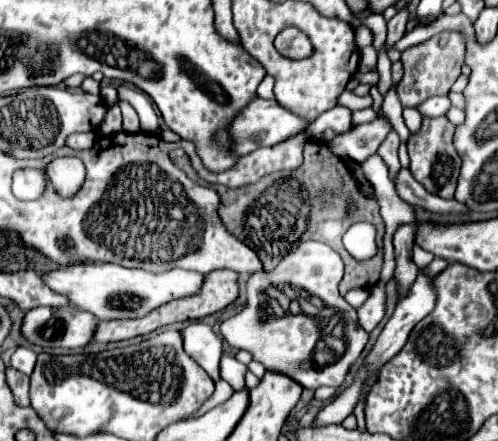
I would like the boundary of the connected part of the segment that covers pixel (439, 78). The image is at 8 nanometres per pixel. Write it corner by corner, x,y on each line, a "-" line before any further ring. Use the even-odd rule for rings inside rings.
457,31
445,33
403,51
401,63
405,67
405,75
397,87
403,107
419,107
425,99
433,95
449,95
451,85
461,75
461,67
465,65
465,49
467,49
465,39
-
445,33
448,39
445,39

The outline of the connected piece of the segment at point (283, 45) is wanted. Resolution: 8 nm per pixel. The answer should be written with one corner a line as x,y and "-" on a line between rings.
287,27
275,37
275,49
287,59
307,59
315,51
309,37
295,27

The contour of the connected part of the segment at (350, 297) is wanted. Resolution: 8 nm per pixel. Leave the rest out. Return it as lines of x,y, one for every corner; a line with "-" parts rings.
351,289
351,291
345,295
347,303
351,303
355,309
361,307
367,297
369,297
369,295
367,295
367,289

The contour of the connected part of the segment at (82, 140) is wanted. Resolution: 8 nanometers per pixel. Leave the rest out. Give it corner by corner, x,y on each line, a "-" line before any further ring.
75,133
75,135
69,135
65,143
71,149
89,149
95,143
95,139
97,139
95,133

